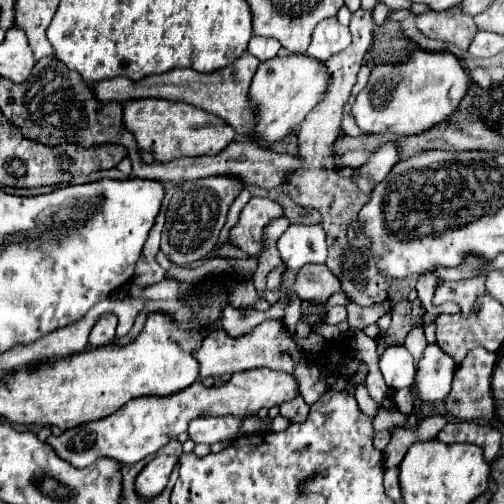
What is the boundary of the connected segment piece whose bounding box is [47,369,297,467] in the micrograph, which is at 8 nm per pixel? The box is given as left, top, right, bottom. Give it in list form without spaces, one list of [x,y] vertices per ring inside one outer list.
[[[245,371],[231,377],[229,383],[221,387],[205,387],[201,381],[195,381],[191,387],[177,391],[169,397],[137,397],[101,421],[83,423],[65,431],[59,437],[49,437],[47,443],[55,453],[73,463],[75,467],[85,467],[99,457],[111,457],[121,463],[137,463],[147,455],[157,453],[163,445],[175,439],[179,433],[187,431],[187,425],[195,417],[207,415],[233,415],[247,417],[257,415],[261,409],[271,409],[283,401],[297,395],[297,383],[293,375],[277,375],[273,371]]]

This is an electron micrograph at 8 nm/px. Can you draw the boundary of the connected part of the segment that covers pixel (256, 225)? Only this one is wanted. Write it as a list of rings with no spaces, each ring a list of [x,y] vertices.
[[[253,197],[243,207],[237,225],[229,231],[227,243],[247,255],[257,255],[261,251],[259,241],[261,241],[263,227],[279,215],[283,215],[283,209],[279,203],[275,203],[267,197]]]

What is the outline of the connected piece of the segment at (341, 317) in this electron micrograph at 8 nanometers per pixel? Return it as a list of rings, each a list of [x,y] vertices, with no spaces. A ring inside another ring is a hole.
[[[337,305],[337,307],[329,307],[327,309],[327,315],[323,319],[327,325],[339,325],[343,321],[347,321],[347,309],[343,305]]]

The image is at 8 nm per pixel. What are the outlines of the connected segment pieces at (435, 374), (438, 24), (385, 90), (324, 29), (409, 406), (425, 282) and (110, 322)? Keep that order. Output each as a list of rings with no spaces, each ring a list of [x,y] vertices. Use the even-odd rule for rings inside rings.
[[[437,343],[427,345],[415,377],[415,395],[421,401],[443,401],[451,391],[457,363]]]
[[[449,9],[443,13],[431,11],[431,13],[417,15],[417,29],[431,39],[449,41],[463,51],[471,45],[473,37],[479,31],[477,25],[465,15],[457,13],[457,9]]]
[[[413,51],[411,59],[403,65],[379,65],[371,71],[367,87],[357,95],[351,115],[363,133],[395,133],[395,135],[417,135],[427,131],[435,123],[451,117],[465,97],[469,87],[469,75],[451,53],[429,53]],[[435,91],[435,111],[427,109]]]
[[[337,17],[321,21],[313,31],[313,41],[307,49],[307,55],[317,61],[327,61],[331,55],[347,49],[351,43],[349,29],[343,27]]]
[[[397,389],[395,395],[393,395],[393,403],[405,415],[411,415],[413,409],[415,409],[415,399],[413,399],[409,389]]]
[[[429,273],[429,275],[423,275],[419,277],[417,281],[417,291],[419,291],[419,299],[423,303],[423,307],[431,307],[431,297],[433,297],[433,287],[437,285],[437,277],[435,273]]]
[[[105,313],[93,327],[91,335],[89,335],[89,345],[91,347],[101,347],[109,341],[115,339],[115,329],[117,329],[117,315],[113,313]]]

